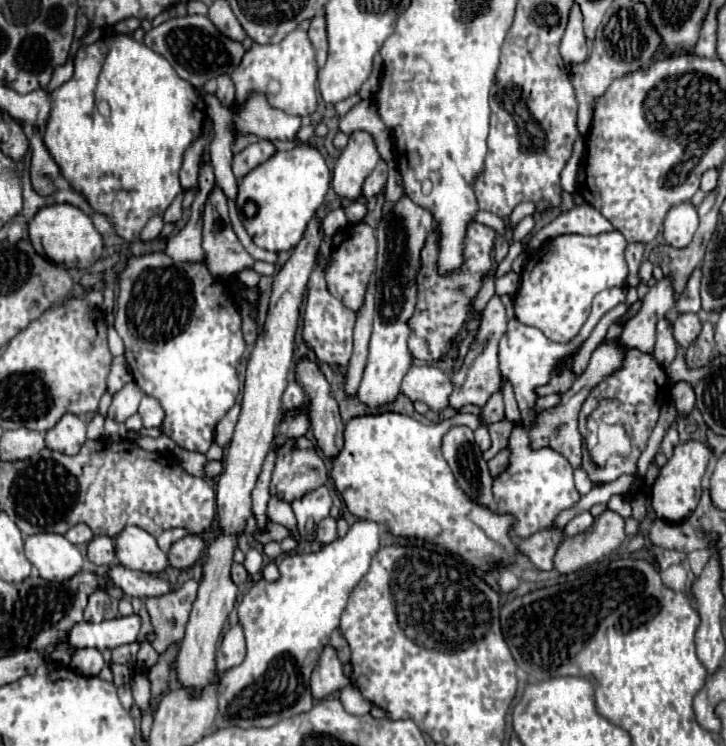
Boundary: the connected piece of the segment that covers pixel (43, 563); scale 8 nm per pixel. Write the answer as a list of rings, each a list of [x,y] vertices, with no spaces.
[[[60,534],[26,538],[26,558],[44,580],[70,580],[82,568],[82,554]]]

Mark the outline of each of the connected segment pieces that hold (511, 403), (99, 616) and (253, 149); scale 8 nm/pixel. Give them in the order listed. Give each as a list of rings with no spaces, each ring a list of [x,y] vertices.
[[[506,380],[502,382],[502,394],[504,394],[504,404],[506,404],[506,418],[514,424],[520,424],[520,410],[518,410],[514,392]]]
[[[104,590],[92,592],[86,606],[86,620],[102,622],[102,620],[112,620],[116,616],[118,616],[118,598],[108,596],[108,592]]]
[[[260,140],[260,142],[254,142],[254,144],[246,146],[242,152],[238,152],[234,156],[234,162],[232,162],[234,176],[238,180],[242,180],[250,170],[254,170],[264,160],[268,160],[274,152],[276,152],[276,146],[268,140]]]

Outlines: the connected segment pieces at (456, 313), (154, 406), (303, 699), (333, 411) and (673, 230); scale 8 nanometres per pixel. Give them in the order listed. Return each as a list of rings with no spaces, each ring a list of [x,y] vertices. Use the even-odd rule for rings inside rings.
[[[472,224],[466,234],[466,264],[462,272],[440,276],[436,270],[438,260],[438,234],[436,230],[430,234],[426,248],[422,250],[422,268],[418,274],[418,304],[416,312],[410,320],[412,336],[408,340],[410,352],[418,360],[440,360],[450,350],[450,340],[458,338],[462,332],[462,326],[468,320],[468,308],[470,298],[478,294],[484,278],[488,276],[490,264],[492,264],[492,246],[494,246],[496,232],[482,224]]]
[[[150,396],[142,398],[138,412],[142,416],[144,428],[160,428],[162,422],[164,422],[164,410],[162,410],[160,402],[154,400],[154,398],[150,398]]]
[[[356,520],[346,532],[346,536],[336,538],[334,542],[322,546],[320,550],[308,554],[284,556],[284,560],[278,564],[280,578],[276,582],[268,582],[262,578],[246,592],[244,600],[238,604],[238,618],[244,628],[248,654],[240,666],[230,668],[220,678],[216,728],[228,728],[228,726],[266,728],[290,716],[308,712],[314,706],[310,694],[310,674],[318,664],[322,650],[330,644],[332,632],[340,624],[340,616],[348,604],[352,588],[362,580],[362,576],[366,576],[370,562],[380,548],[380,530],[382,526],[378,522]]]
[[[306,356],[296,360],[294,364],[294,378],[296,382],[304,388],[306,392],[306,402],[308,402],[308,414],[310,414],[310,422],[312,422],[312,432],[314,432],[314,438],[316,438],[316,444],[318,448],[328,456],[336,456],[340,450],[342,450],[342,444],[344,444],[344,438],[342,438],[342,418],[340,418],[340,412],[338,412],[338,404],[334,400],[334,396],[330,394],[330,384],[328,380],[324,378],[324,374],[320,372],[318,364],[314,360],[308,360]]]
[[[682,202],[666,214],[664,238],[674,248],[686,248],[698,228],[698,212],[692,202]]]

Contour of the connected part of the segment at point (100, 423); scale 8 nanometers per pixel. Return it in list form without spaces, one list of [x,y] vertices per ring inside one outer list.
[[[94,414],[94,418],[88,422],[88,438],[96,440],[104,436],[104,416],[102,414]]]

